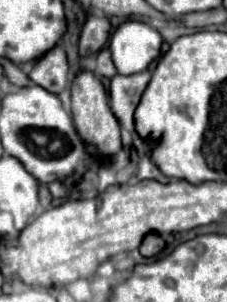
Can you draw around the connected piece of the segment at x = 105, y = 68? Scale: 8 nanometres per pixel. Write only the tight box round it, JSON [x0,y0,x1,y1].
[97,47,117,77]

